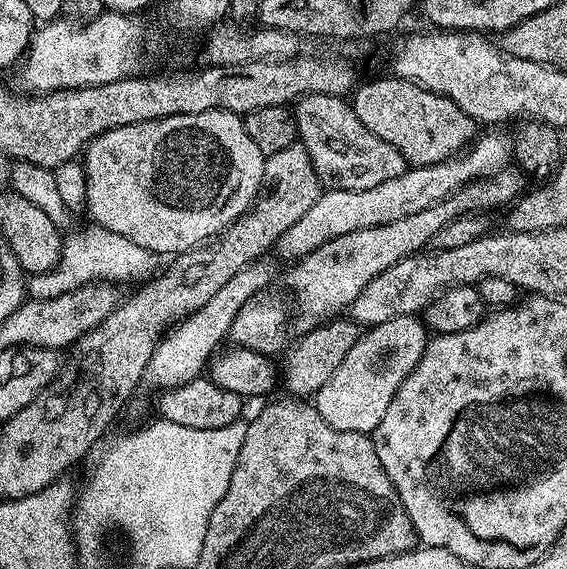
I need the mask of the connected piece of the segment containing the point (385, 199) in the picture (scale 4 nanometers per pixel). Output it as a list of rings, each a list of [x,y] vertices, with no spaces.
[[[491,129],[488,135],[480,134],[470,145],[463,148],[452,159],[446,159],[433,165],[417,167],[408,166],[401,177],[393,181],[383,181],[381,185],[373,185],[373,189],[357,189],[356,191],[324,190],[317,205],[297,221],[279,238],[277,251],[288,255],[291,261],[298,260],[328,243],[333,237],[341,237],[345,233],[353,233],[357,229],[373,229],[377,225],[389,225],[389,221],[401,221],[401,217],[409,217],[421,209],[429,209],[429,205],[437,205],[445,197],[449,197],[457,189],[475,179],[489,179],[499,171],[508,170],[513,159],[513,139],[503,129]]]

